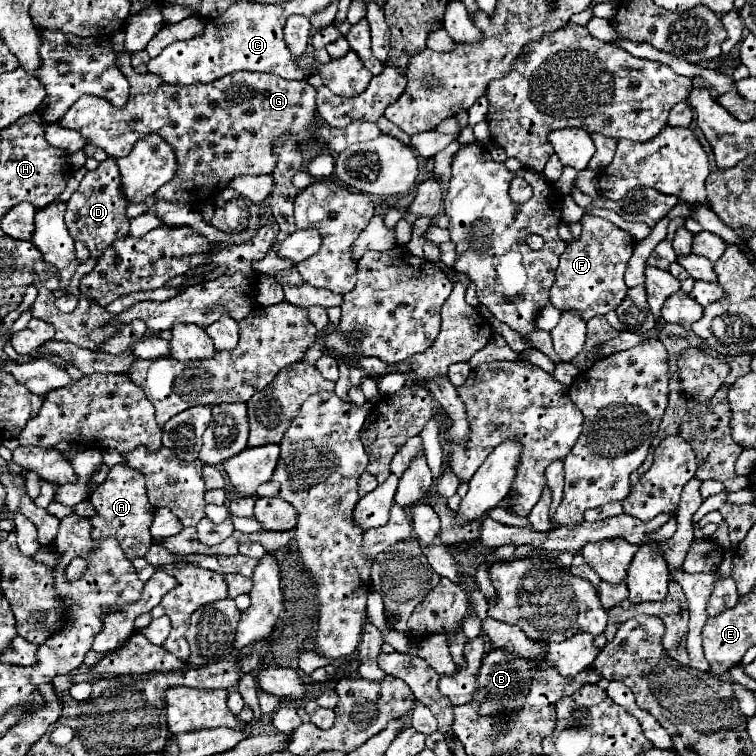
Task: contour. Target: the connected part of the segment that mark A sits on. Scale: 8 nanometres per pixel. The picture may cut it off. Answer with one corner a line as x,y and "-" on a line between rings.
119,464
113,466
107,474
107,480
91,492
89,500
93,502
97,516
91,518
93,522
93,540
101,542
105,538
117,538
127,560
135,560
147,554
147,550
153,544
153,538
149,534
149,526
153,520
153,512
155,508
149,504
147,500
147,490
145,490
145,478
141,476
141,472

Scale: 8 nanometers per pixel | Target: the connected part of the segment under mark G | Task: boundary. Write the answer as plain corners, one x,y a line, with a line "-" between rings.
125,32
113,34
113,48
117,48
117,66
121,66
121,72
125,78
129,78
131,94
125,108
113,108
107,100
95,98
95,96
81,96
69,112
61,118
63,128
77,130
87,142
101,146
109,156
121,158
129,156
133,150
133,144
141,140
145,134
159,134
165,142
171,144
175,156
177,156
177,174
173,180
167,182
167,186
161,186
157,190
157,198
163,198
167,202
187,202
195,204
201,198
209,198
213,190
225,188
235,176
241,174
271,174
277,156
273,154
273,142
283,136
291,134
297,136
299,142
307,142
313,138
311,124
315,120
315,88
311,88
305,80
283,80
273,74
249,74
249,72
233,72
229,76
223,76
221,80
215,80
213,84
197,84
197,86
169,86
163,84
153,74
139,74
131,68
129,52
121,48
125,40

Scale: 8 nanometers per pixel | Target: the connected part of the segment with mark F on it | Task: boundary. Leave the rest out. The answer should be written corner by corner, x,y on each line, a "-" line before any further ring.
585,214
581,218
583,232
579,240
567,246
567,250
559,258
559,266
555,270
555,282
551,286
553,306
561,312
575,310
589,320
599,314
607,314
615,310
627,294
627,286
623,282
623,272
633,254
633,238
599,216

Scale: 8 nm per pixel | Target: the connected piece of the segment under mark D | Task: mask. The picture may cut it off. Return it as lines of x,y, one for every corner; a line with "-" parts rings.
107,158
99,164
97,170
87,172
79,188
73,192
73,196
67,202
65,210
65,224
73,240
81,240
93,258
101,258
103,250
113,244
115,240
123,239
129,234
129,218
125,216
127,202
121,194
121,176
119,168
113,158

